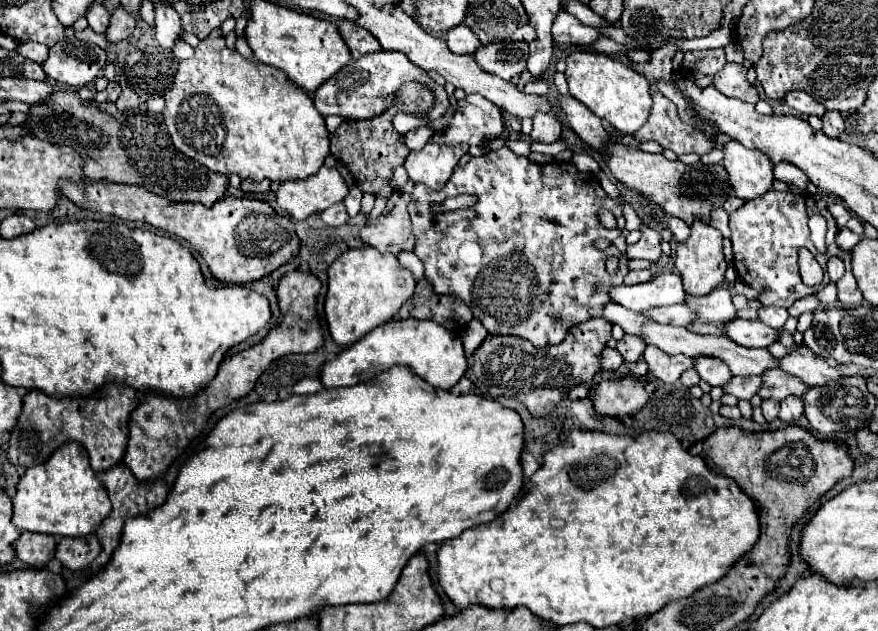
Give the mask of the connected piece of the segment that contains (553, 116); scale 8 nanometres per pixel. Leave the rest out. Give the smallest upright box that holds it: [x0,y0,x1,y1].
[531,106,561,144]

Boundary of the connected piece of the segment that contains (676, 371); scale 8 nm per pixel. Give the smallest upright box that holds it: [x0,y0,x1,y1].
[645,346,693,382]

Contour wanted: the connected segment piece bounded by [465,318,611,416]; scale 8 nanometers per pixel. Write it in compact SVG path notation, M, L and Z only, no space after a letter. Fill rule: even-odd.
M593 318L587 322L581 322L579 326L571 328L571 334L559 344L559 346L549 346L549 348L535 348L531 342L515 336L487 336L483 344L471 354L467 360L467 378L473 380L473 388L477 394L487 396L491 400L497 400L501 396L519 400L521 404L527 406L531 416L547 416L567 394L573 386L583 384L599 372L599 354L605 348L605 342L611 338L611 322L605 318Z

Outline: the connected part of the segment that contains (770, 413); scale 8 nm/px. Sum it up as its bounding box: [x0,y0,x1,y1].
[761,398,779,422]

